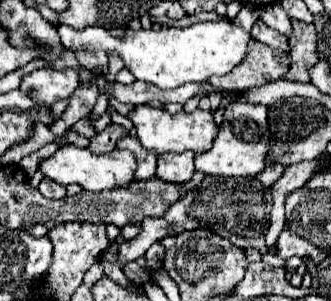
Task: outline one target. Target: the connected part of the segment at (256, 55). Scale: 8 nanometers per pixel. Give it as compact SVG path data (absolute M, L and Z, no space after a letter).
M254 40L250 41L249 52L238 68L226 76L212 76L208 82L218 90L244 92L282 78L288 68L290 62L286 54Z

